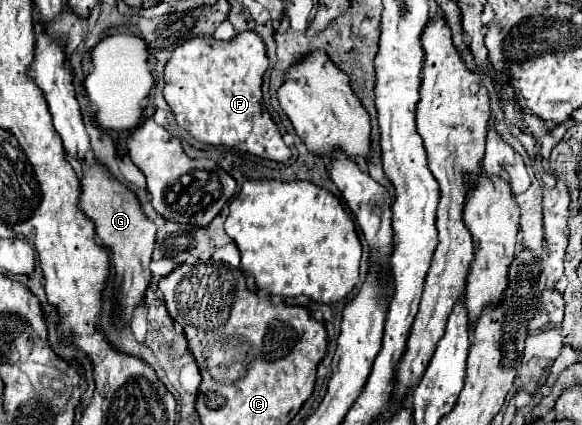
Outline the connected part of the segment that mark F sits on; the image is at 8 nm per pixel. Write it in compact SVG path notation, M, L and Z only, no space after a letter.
M241 32L229 42L215 38L191 38L183 46L179 46L165 64L163 96L173 110L177 124L183 130L187 130L195 140L211 146L235 148L273 162L287 162L291 158L291 150L285 146L279 128L275 126L263 104L261 84L267 68L269 68L267 48L255 32Z

